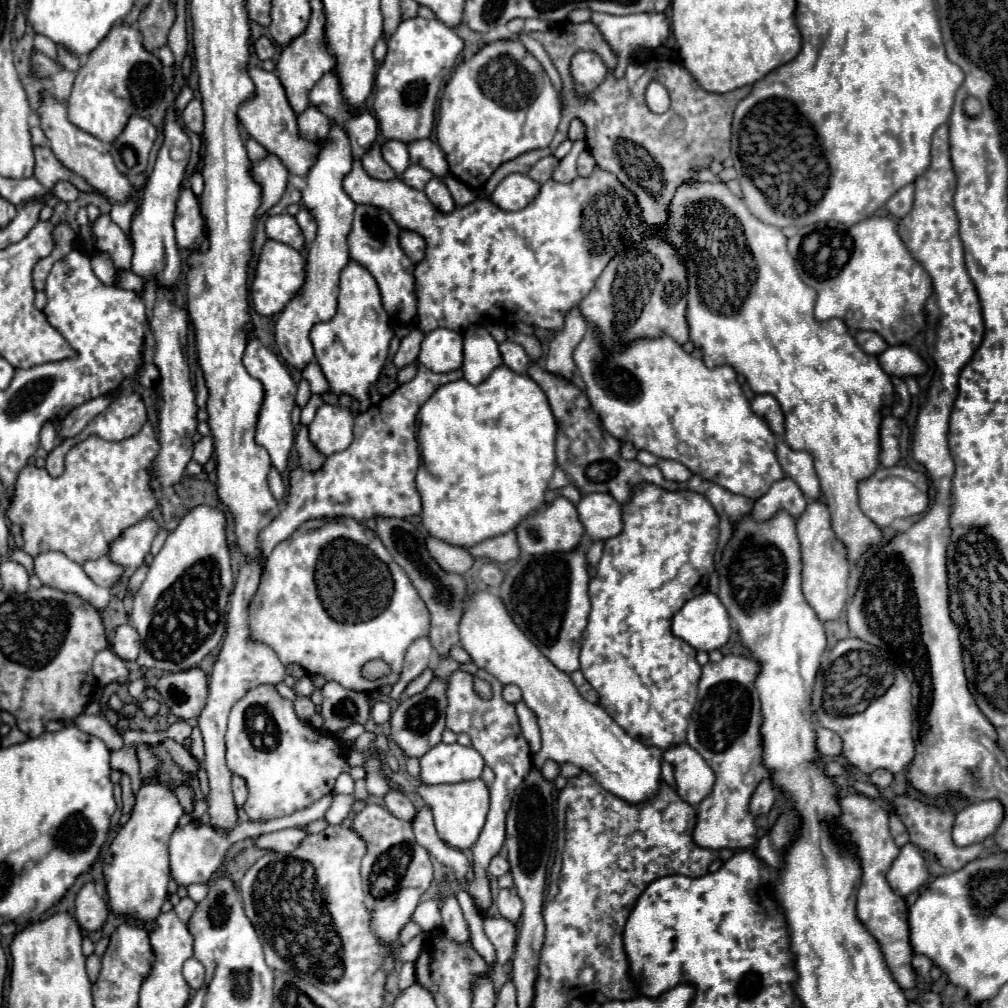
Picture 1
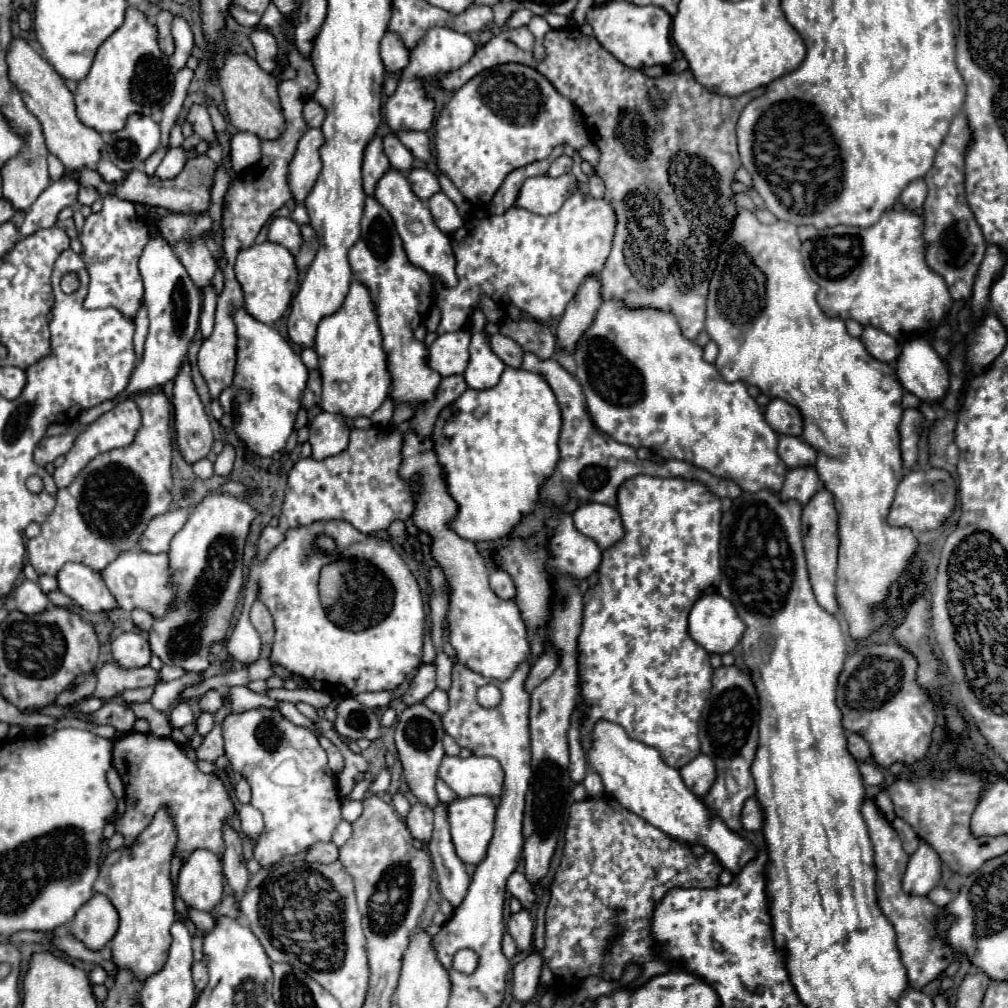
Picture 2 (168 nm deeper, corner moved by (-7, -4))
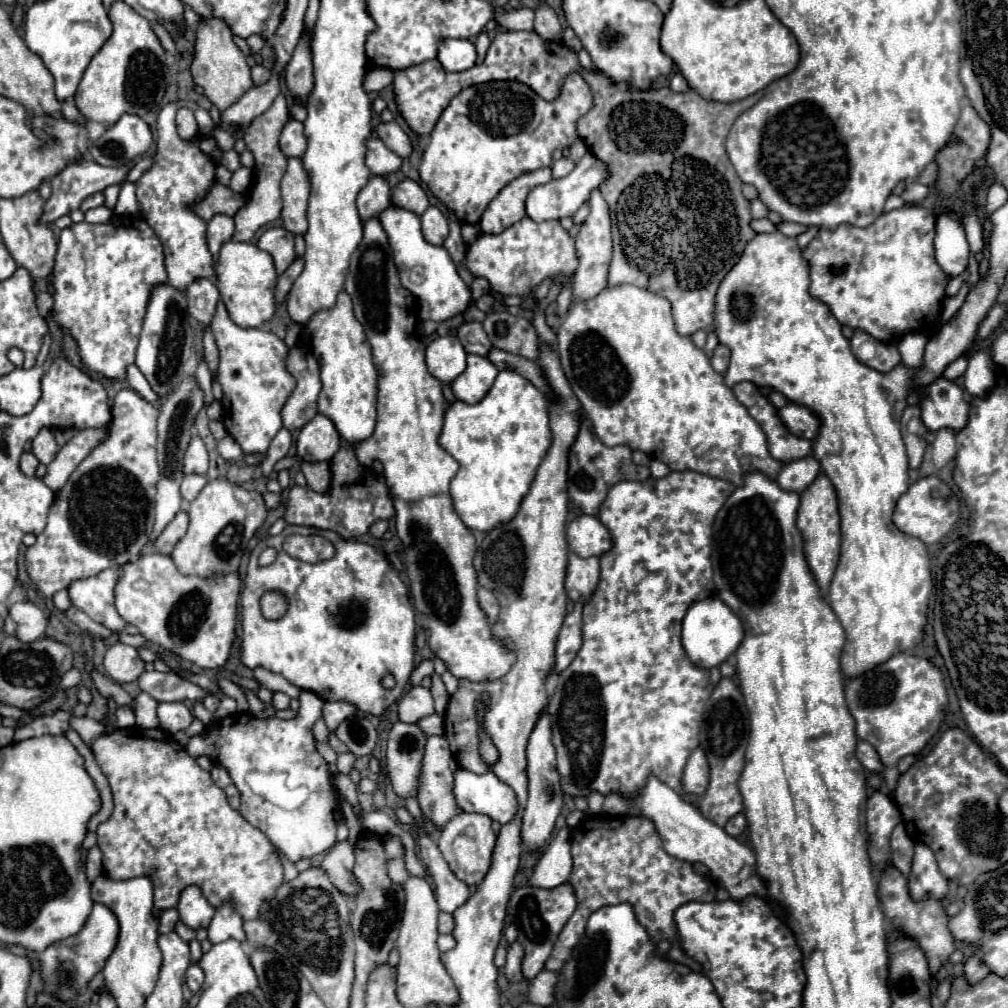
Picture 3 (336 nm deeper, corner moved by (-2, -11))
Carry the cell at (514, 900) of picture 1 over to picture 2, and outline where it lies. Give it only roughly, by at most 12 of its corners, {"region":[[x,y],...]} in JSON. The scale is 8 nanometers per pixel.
{"region":[[527,910],[513,914],[507,930],[517,952],[533,946],[533,918]]}

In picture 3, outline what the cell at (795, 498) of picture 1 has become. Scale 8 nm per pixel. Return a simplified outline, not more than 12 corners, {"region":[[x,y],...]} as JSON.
{"region":[[814,457],[784,465],[776,483],[802,493],[818,475]]}

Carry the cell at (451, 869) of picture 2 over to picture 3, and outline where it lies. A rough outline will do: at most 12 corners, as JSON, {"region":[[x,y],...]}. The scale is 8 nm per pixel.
{"region":[[430,735],[418,803],[440,831],[456,815],[452,753]]}

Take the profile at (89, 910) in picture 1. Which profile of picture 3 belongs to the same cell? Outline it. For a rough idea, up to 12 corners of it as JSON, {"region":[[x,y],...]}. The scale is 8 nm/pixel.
{"region":[[94,903],[80,933],[40,955],[44,989],[72,999],[118,941],[116,915]]}

